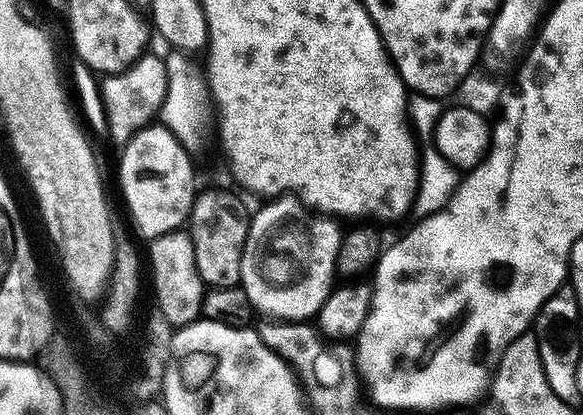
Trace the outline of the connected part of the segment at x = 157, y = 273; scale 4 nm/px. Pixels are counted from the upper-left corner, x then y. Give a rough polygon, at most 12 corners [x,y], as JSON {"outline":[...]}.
{"outline":[[185,229],[153,239],[156,308],[199,321],[204,283]]}

